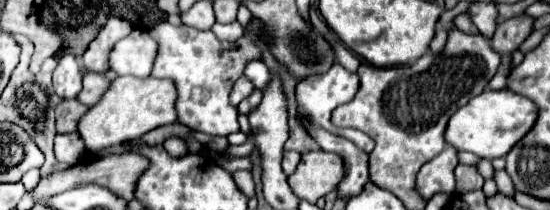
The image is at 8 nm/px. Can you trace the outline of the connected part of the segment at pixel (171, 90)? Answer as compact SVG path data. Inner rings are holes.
M118 77L112 81L112 87L104 97L90 107L90 111L80 119L78 131L86 143L88 153L98 153L104 147L126 143L142 137L144 133L170 125L176 121L176 85L168 79L136 79L136 77Z

